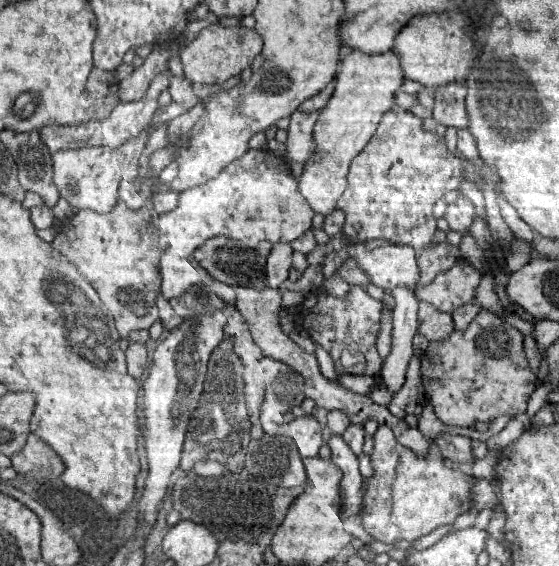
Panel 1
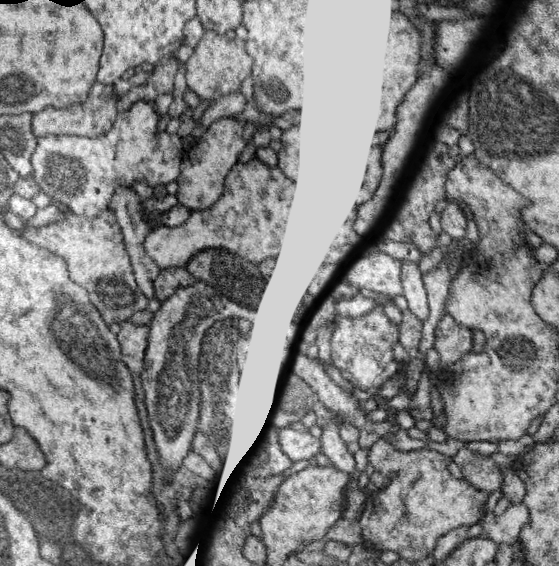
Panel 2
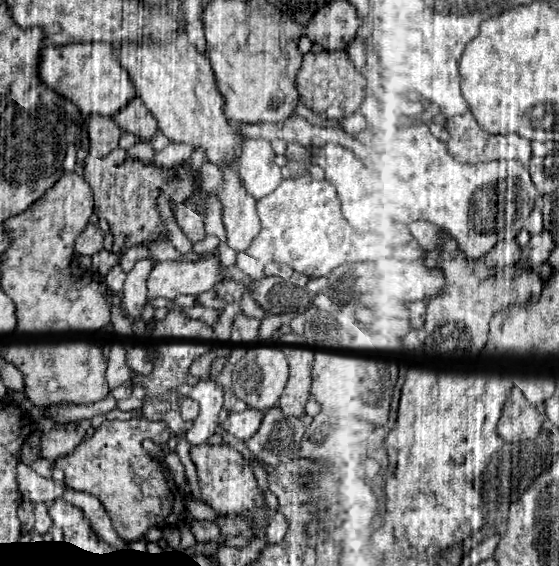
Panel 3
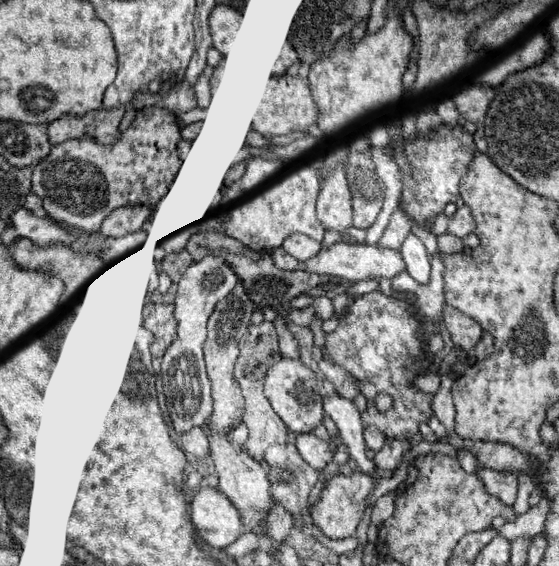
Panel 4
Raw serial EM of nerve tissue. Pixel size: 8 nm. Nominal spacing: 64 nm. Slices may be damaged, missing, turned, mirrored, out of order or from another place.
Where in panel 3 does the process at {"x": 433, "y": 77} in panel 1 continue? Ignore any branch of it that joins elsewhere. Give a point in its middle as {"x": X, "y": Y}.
{"x": 87, "y": 72}

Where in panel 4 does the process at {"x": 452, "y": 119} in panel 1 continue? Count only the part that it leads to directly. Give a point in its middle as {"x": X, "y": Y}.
{"x": 472, "y": 107}

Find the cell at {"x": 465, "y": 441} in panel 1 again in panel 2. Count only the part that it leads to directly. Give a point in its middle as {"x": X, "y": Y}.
{"x": 481, "y": 471}

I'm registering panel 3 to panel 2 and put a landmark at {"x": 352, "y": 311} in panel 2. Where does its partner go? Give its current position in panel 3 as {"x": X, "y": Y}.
{"x": 197, "y": 314}

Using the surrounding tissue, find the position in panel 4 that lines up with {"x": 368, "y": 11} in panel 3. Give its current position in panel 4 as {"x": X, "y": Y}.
{"x": 198, "y": 11}

